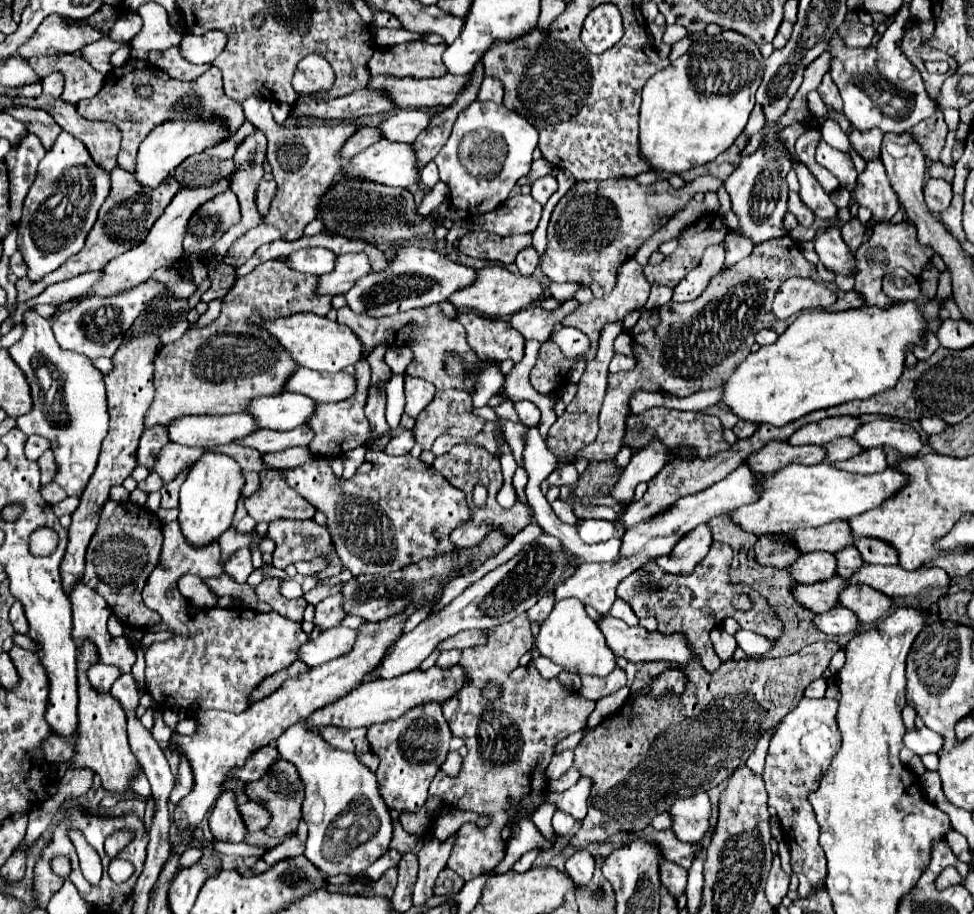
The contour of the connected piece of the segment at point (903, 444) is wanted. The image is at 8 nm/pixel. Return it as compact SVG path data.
M880 418L880 420L874 420L874 422L866 422L858 428L858 432L854 434L854 440L864 446L864 448L886 448L890 446L892 450L900 452L902 456L918 456L924 448L924 440L920 436L918 430L914 430L910 424L906 422L900 422L900 420L890 420L890 418Z

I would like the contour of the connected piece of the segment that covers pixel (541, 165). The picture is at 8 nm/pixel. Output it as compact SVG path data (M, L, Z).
M540 158L540 160L534 160L534 162L532 162L532 170L530 170L524 178L520 178L518 184L520 184L520 186L522 186L522 184L532 184L536 178L548 176L548 174L556 174L556 166L548 164L548 160L544 160L544 158Z

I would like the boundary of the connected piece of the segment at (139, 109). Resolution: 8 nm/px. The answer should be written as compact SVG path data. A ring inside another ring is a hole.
M130 58L120 68L112 68L106 74L106 84L102 86L102 90L92 100L82 100L76 108L78 114L84 116L86 120L108 120L120 128L122 148L118 154L118 166L130 172L136 170L138 144L148 136L150 130L162 124L162 120L188 118L188 116L224 116L232 132L236 132L236 128L244 122L242 106L236 104L232 98L228 98L222 90L222 74L216 66L210 66L210 70L206 70L200 78L192 82L180 82L170 78L166 72L152 66L150 62L134 58ZM140 84L150 84L154 88L154 94L150 98L140 98L136 94L136 88Z

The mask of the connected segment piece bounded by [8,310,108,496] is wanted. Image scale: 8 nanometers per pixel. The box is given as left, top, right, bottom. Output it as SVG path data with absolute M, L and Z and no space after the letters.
M24 312L24 326L26 332L20 342L16 342L8 350L32 384L34 410L18 416L16 426L24 434L40 434L52 442L58 464L58 474L54 482L58 482L68 496L80 496L94 472L100 444L108 432L104 376L88 356L62 350L54 340L50 322L36 312Z

